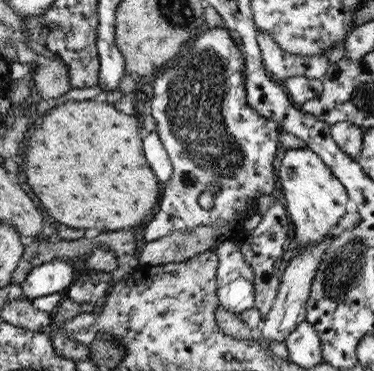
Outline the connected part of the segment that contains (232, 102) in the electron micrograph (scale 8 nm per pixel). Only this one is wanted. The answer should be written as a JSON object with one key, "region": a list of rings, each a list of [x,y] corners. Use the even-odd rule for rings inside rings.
{"region":[[[221,23],[219,28],[205,28],[189,52],[179,59],[177,66],[165,67],[165,70],[163,68],[162,72],[160,70],[155,75],[148,112],[155,118],[155,131],[168,153],[173,171],[170,179],[163,183],[159,211],[143,229],[141,237],[145,241],[165,238],[171,232],[187,232],[199,228],[199,225],[227,224],[236,213],[245,215],[249,210],[256,209],[255,203],[261,195],[271,196],[280,191],[273,172],[273,159],[279,149],[282,130],[276,121],[259,115],[247,105],[244,65],[243,54],[231,39],[229,30]],[[211,183],[219,185],[219,191],[214,194],[214,206],[204,209],[199,206],[197,199]]]}

